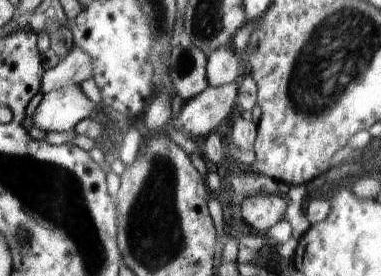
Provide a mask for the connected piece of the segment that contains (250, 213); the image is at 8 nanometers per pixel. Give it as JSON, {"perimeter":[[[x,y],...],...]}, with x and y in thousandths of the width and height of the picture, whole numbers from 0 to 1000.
{"perimeter":[[[735,703],[648,710],[630,732],[630,783],[654,841],[693,848],[745,790],[751,725]]]}

